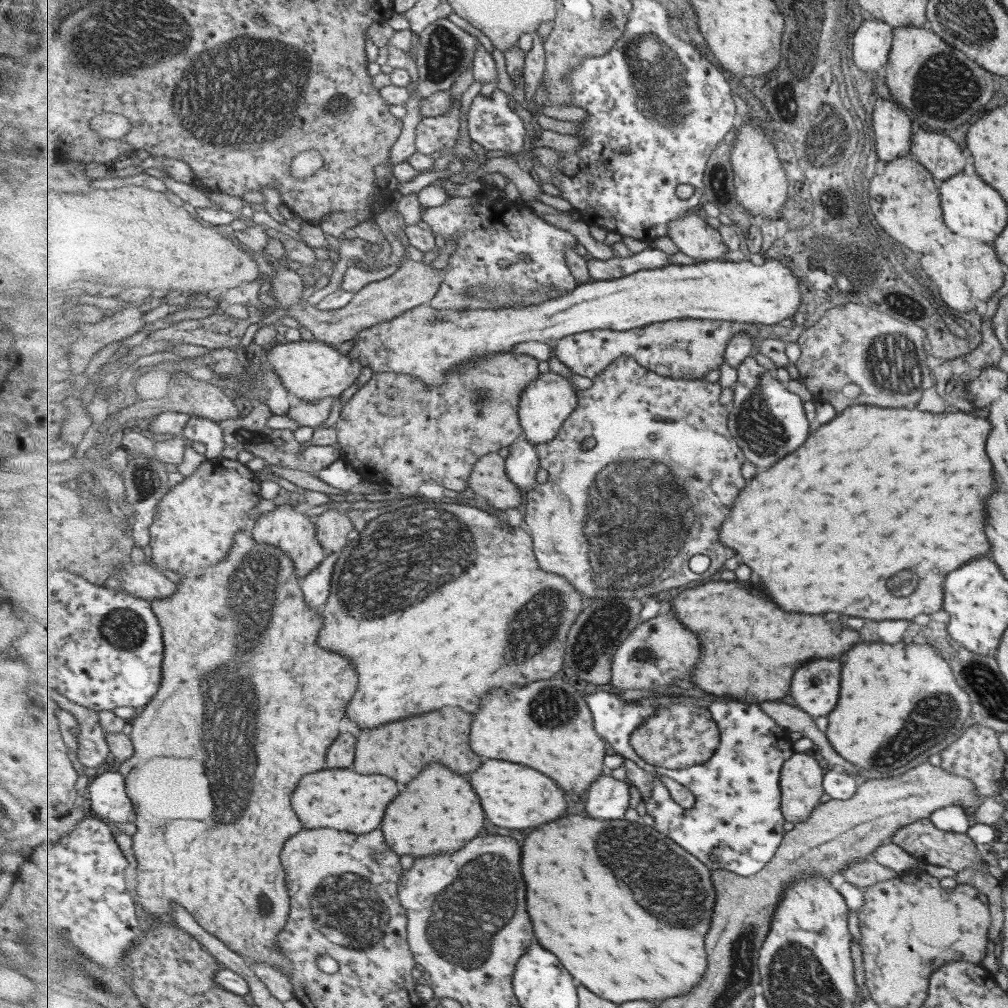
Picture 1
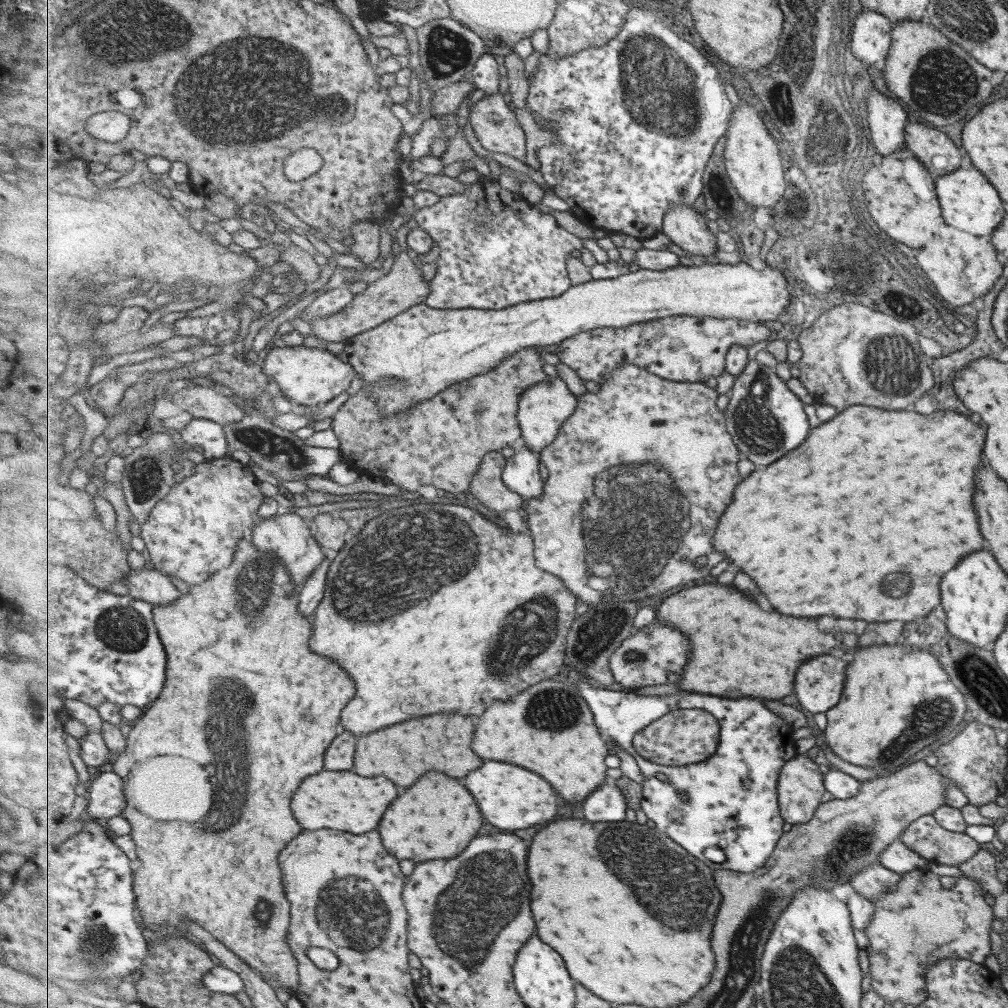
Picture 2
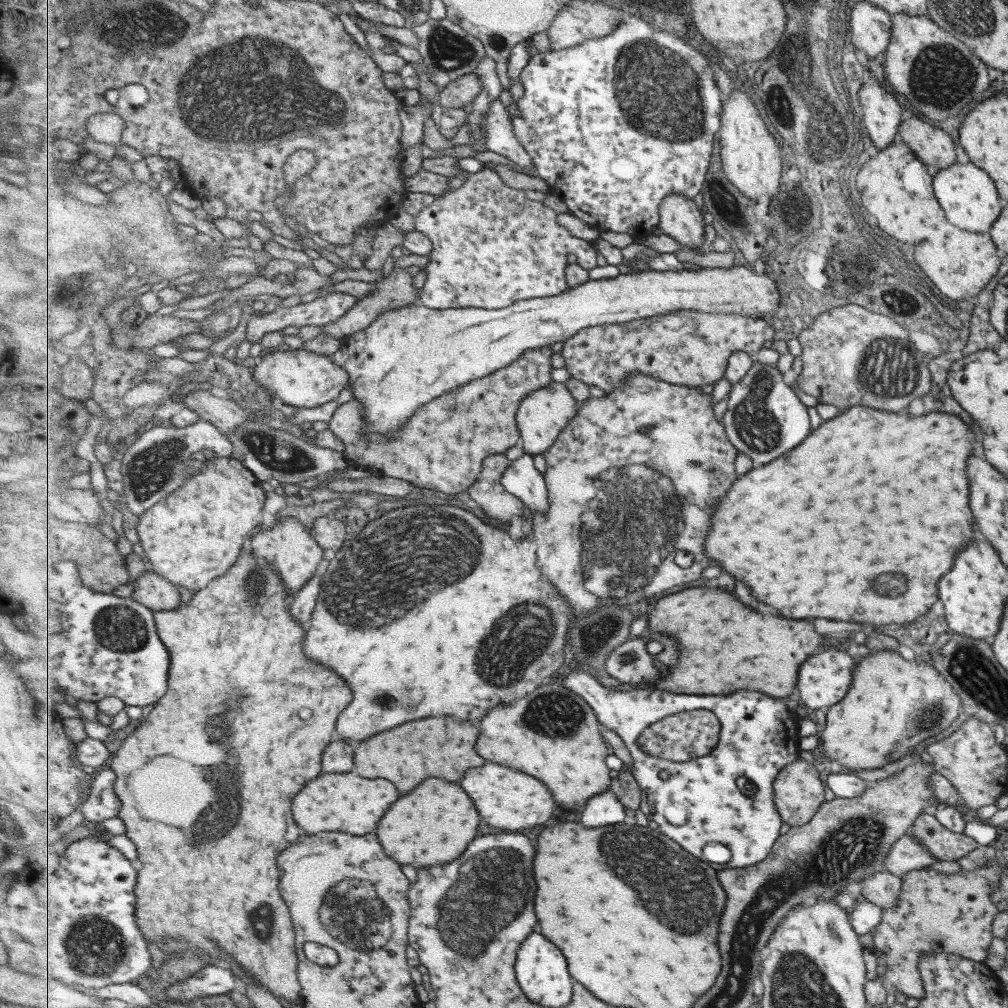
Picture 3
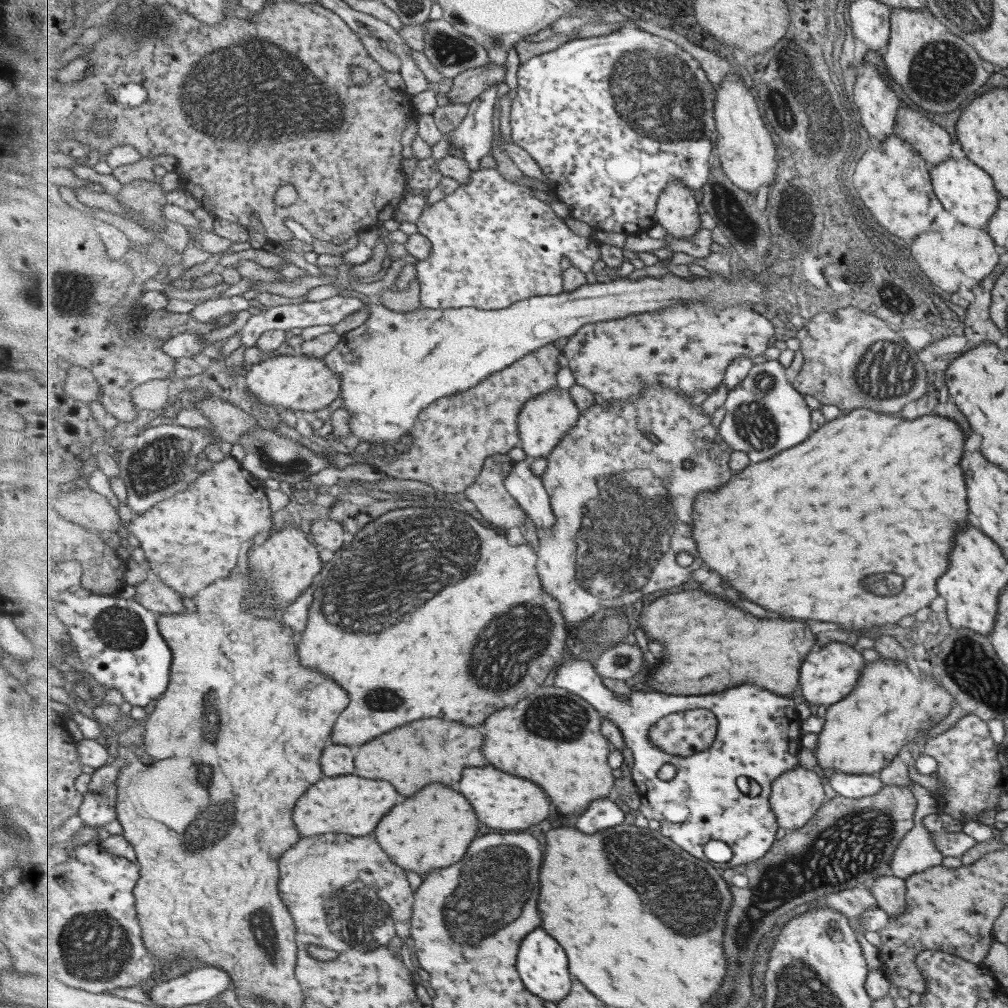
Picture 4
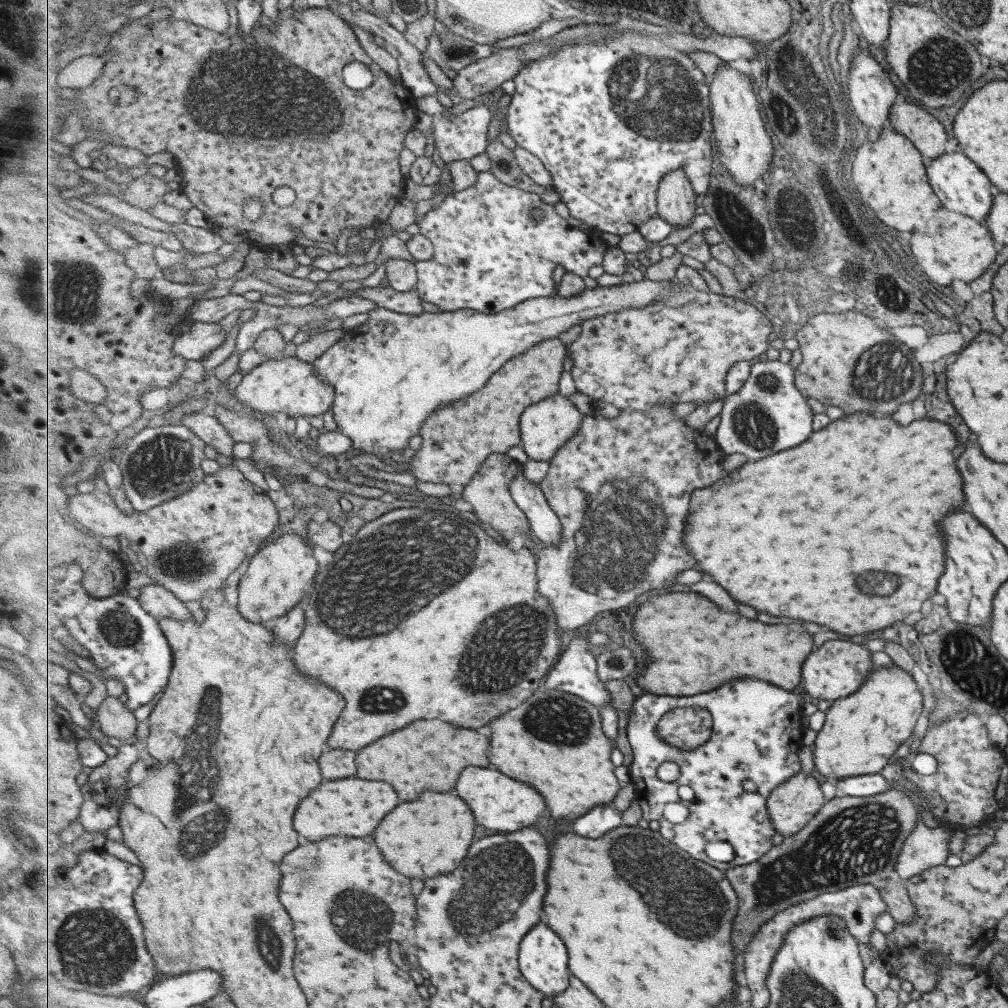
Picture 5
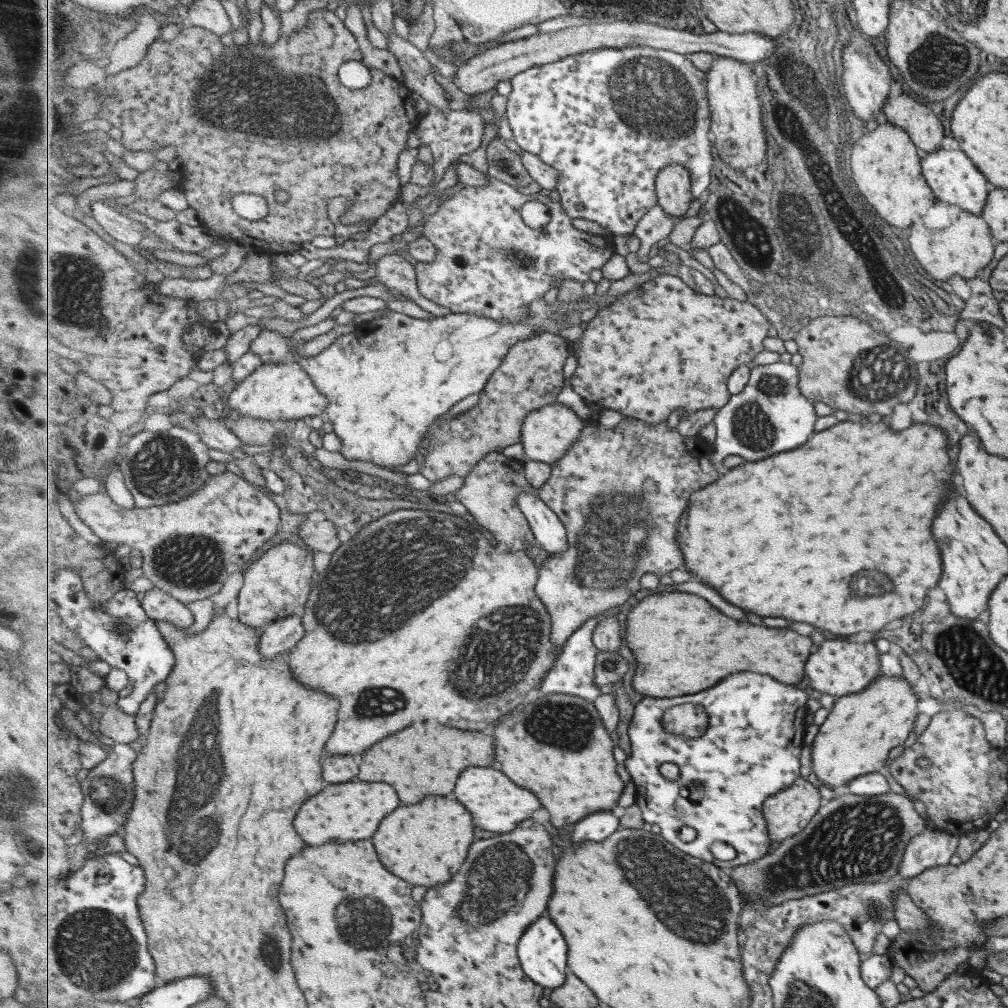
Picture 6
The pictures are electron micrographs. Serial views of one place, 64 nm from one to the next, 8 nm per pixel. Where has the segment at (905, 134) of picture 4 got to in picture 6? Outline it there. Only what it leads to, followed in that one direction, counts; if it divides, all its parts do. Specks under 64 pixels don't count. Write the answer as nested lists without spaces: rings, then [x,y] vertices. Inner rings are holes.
[[[909,94],[888,98],[882,106],[887,122],[901,128],[920,153],[940,148],[943,128],[931,109],[917,103]]]

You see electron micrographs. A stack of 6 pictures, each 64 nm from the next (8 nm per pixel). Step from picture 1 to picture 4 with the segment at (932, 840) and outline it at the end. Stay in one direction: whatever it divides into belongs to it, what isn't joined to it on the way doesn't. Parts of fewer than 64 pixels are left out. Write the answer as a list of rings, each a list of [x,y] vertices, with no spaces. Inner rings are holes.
[[[927,811],[923,815],[923,818],[921,818],[920,823],[925,830],[928,830],[932,834],[934,845],[943,857],[960,857],[976,843],[962,830],[949,832],[941,820],[939,820],[935,811]]]

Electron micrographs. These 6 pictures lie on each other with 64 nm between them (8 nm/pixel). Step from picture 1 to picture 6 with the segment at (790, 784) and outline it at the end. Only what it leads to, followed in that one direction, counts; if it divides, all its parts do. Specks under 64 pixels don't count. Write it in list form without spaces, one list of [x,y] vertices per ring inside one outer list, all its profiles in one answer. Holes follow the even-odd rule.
[[[799,778],[789,788],[770,796],[764,815],[773,841],[783,842],[799,835],[819,808],[819,792],[806,778]]]

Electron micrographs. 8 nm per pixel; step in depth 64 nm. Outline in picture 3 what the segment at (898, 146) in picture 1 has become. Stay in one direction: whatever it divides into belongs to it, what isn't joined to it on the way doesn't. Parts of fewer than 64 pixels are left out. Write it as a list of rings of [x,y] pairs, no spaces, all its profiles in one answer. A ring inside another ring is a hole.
[[[873,78],[869,82],[865,82],[865,88],[861,88],[861,108],[863,108],[865,130],[867,130],[869,138],[873,140],[873,144],[877,146],[877,149],[889,146],[898,138],[897,127],[899,127],[901,118],[904,118],[906,113],[899,107],[893,94],[883,90]]]

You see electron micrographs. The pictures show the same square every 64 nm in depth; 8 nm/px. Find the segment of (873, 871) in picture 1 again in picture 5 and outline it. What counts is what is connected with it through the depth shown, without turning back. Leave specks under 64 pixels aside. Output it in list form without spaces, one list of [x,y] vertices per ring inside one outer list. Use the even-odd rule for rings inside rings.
[[[886,879],[880,885],[877,884],[877,887],[880,897],[885,903],[886,912],[892,916],[897,926],[902,926],[916,919],[916,916],[914,916],[914,906],[908,899],[906,888],[899,882]]]

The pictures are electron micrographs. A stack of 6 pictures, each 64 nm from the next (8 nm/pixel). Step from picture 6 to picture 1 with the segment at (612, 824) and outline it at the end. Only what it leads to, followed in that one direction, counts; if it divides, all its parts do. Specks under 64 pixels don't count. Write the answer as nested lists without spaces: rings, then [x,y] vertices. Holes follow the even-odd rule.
[[[606,771],[588,790],[585,802],[587,816],[598,819],[623,819],[632,796],[630,784],[616,780]]]

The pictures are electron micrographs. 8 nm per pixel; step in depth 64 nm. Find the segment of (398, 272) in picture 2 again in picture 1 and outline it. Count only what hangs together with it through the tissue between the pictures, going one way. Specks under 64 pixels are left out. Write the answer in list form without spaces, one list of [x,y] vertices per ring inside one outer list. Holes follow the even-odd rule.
[[[412,256],[400,268],[391,269],[384,280],[371,282],[355,294],[352,301],[345,308],[335,310],[318,310],[315,305],[309,304],[301,294],[305,290],[301,274],[285,267],[277,267],[278,260],[274,260],[276,274],[266,286],[266,290],[276,298],[279,306],[286,310],[286,315],[296,319],[303,327],[308,329],[315,340],[323,341],[328,345],[349,342],[364,330],[379,323],[393,320],[407,310],[421,305],[429,304],[440,291],[441,283],[445,281],[448,272],[444,269],[433,268],[433,264],[416,260]]]

